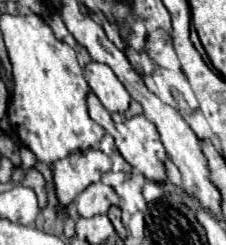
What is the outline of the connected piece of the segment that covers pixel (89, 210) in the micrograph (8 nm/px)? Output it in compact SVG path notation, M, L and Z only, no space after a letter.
M95 182L91 184L87 190L83 190L77 200L75 200L75 206L77 206L77 212L83 216L83 218L91 218L91 216L97 216L97 214L107 214L107 210L113 206L113 204L119 204L119 196L117 192L105 184L105 182Z

